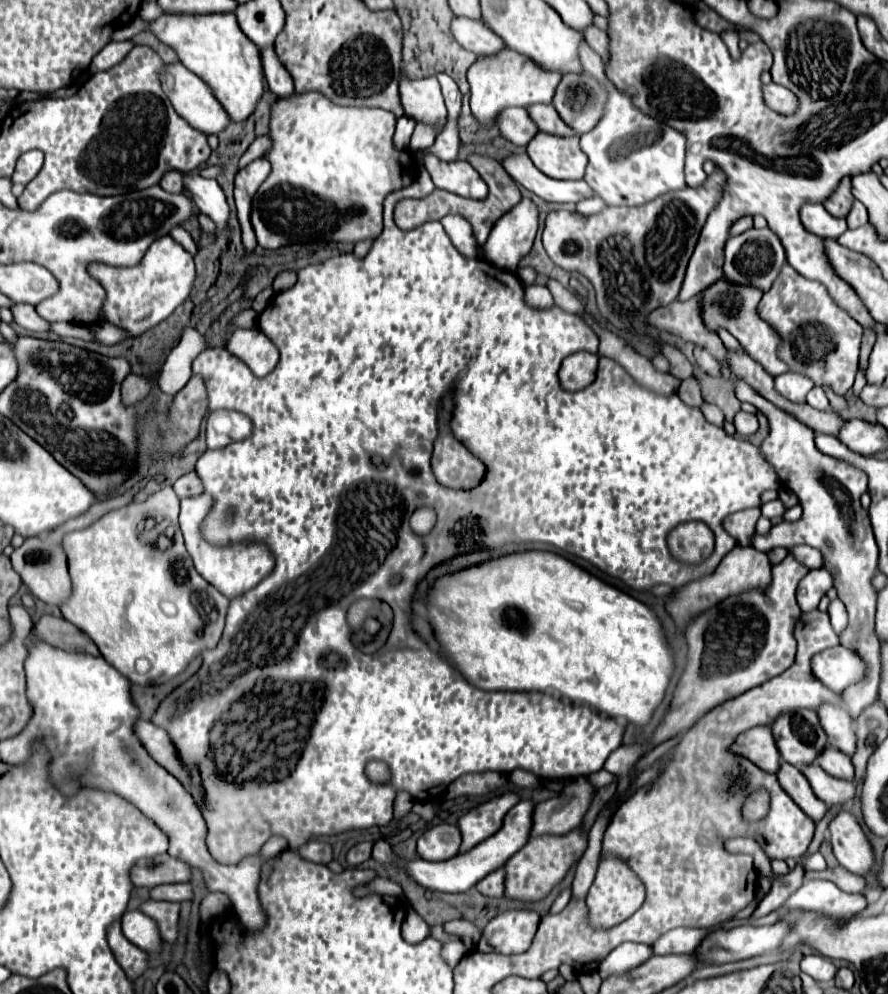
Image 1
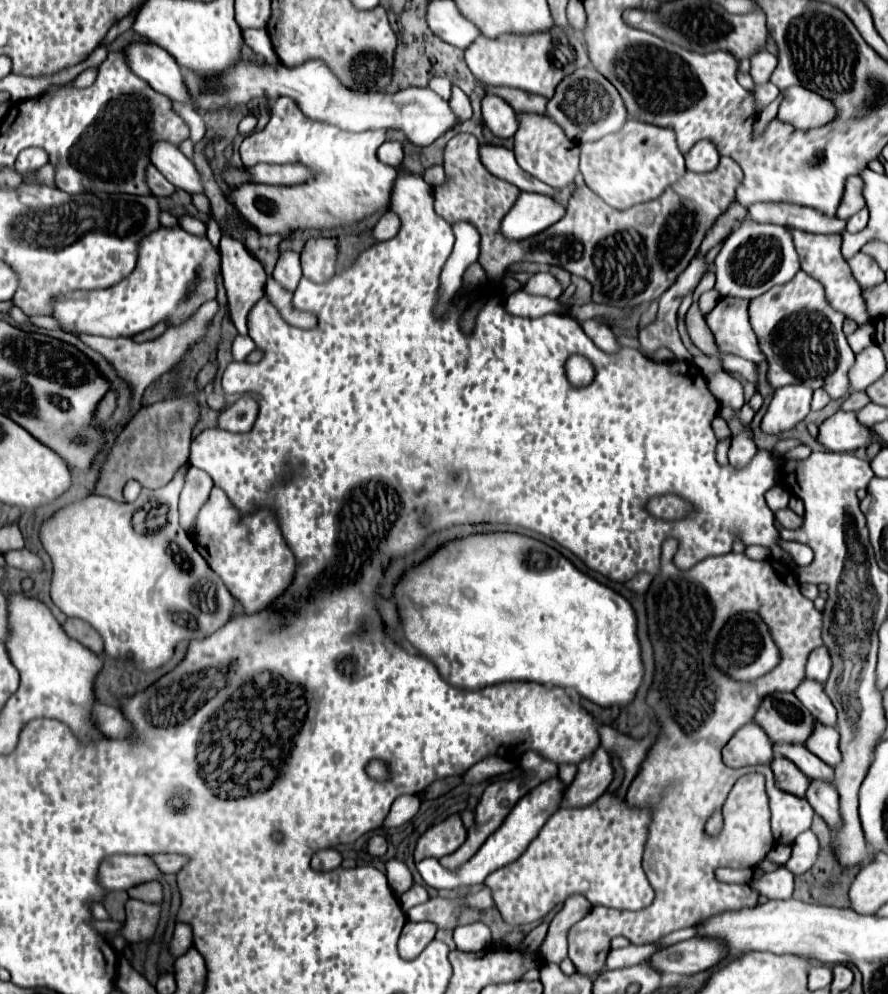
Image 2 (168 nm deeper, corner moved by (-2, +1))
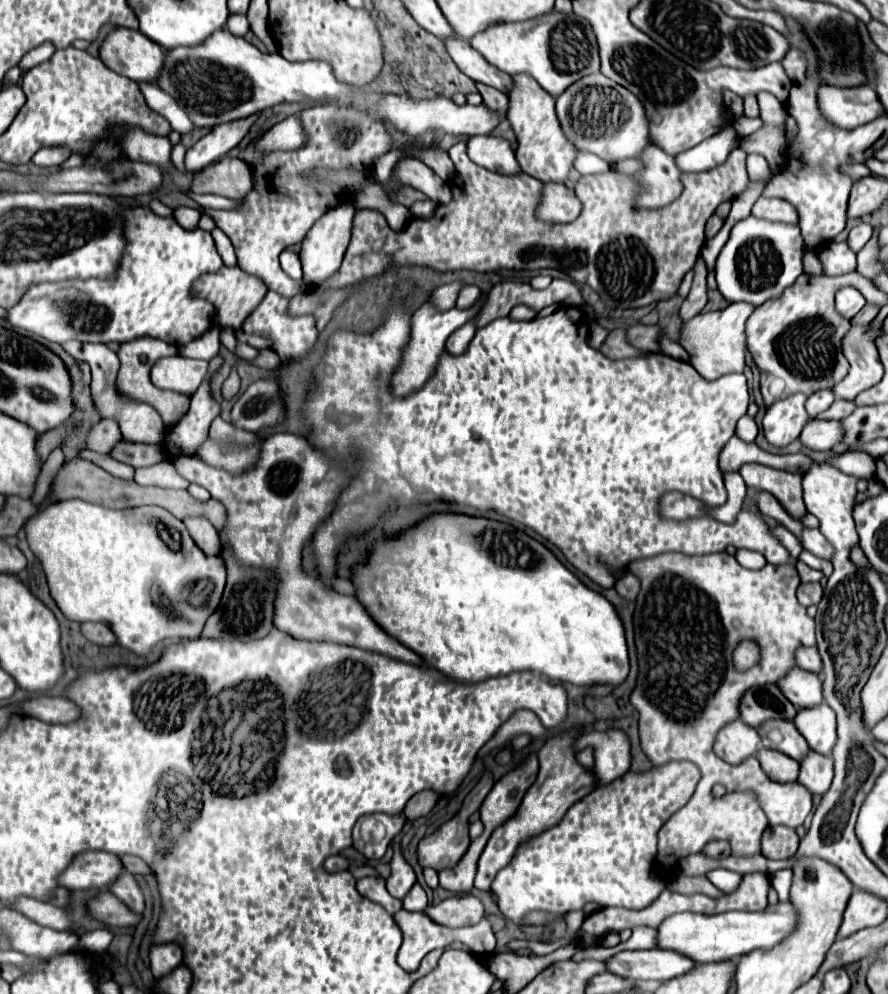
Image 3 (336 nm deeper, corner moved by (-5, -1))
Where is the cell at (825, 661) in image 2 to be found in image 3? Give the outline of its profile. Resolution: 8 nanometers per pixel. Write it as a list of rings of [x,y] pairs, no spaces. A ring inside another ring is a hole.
[[[800,648],[798,650],[798,668],[820,674],[822,672],[822,658],[818,648]]]

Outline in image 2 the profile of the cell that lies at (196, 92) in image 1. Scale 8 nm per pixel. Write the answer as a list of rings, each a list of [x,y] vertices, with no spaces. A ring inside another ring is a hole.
[[[131,42],[123,52],[131,72],[143,78],[155,92],[193,106],[179,64],[161,46],[151,42]]]

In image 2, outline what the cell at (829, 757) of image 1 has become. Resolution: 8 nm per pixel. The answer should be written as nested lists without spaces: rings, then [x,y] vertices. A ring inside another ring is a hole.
[[[815,722],[815,734],[811,734],[805,746],[809,748],[809,752],[819,756],[829,766],[835,766],[841,762],[839,732],[833,726],[823,726],[821,722]]]

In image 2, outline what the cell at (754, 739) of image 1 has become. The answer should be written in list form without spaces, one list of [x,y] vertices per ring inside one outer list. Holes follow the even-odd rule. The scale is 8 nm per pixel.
[[[749,722],[731,736],[727,746],[723,746],[723,762],[731,768],[769,764],[773,758],[771,746],[773,742],[767,738],[767,734],[759,730],[755,722]]]

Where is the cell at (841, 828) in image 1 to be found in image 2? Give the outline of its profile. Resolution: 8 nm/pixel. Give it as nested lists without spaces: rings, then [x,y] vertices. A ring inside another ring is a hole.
[[[811,780],[805,798],[813,806],[813,810],[827,822],[829,828],[835,830],[835,828],[841,826],[839,794],[837,794],[835,786],[831,786],[831,782],[815,782],[815,780]]]

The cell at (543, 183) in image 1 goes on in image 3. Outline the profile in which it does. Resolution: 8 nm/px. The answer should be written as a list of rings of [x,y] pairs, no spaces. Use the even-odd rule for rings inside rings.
[[[494,136],[468,138],[468,156],[478,166],[498,174],[520,174],[520,166],[514,158],[514,150],[508,140]]]

